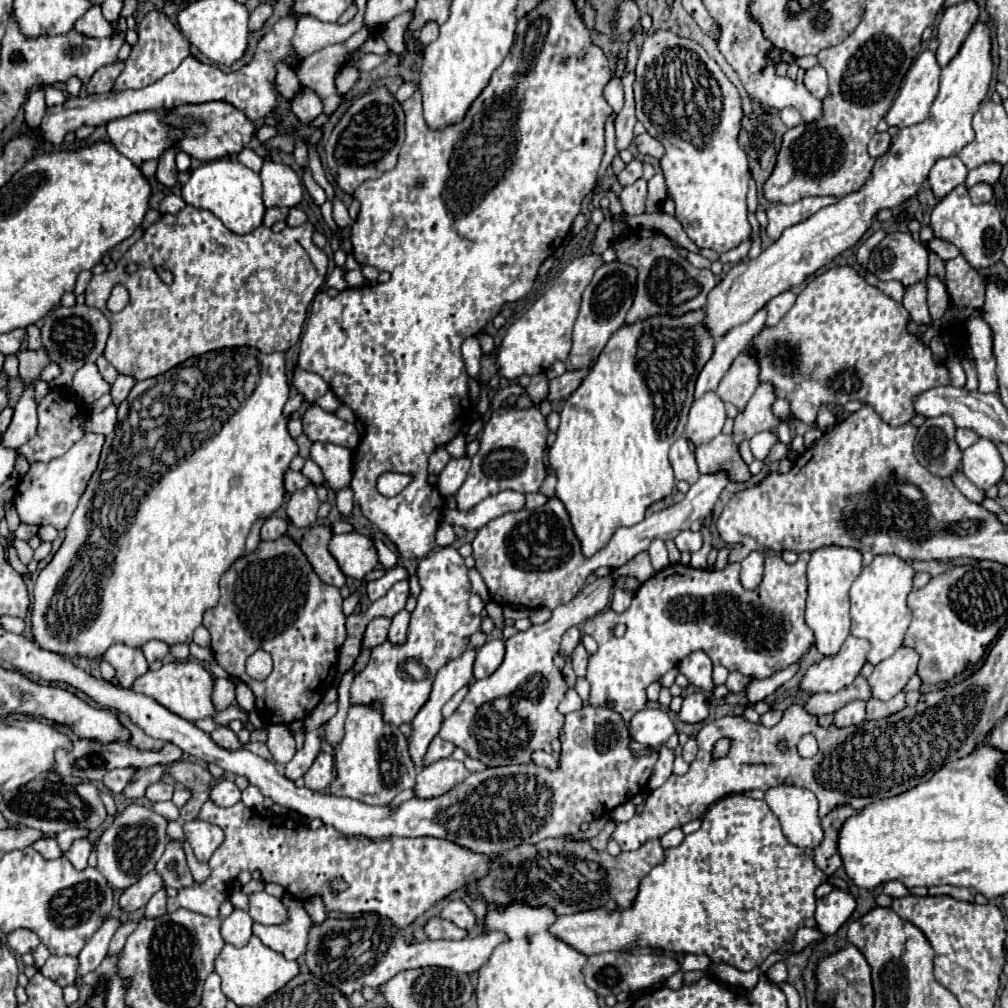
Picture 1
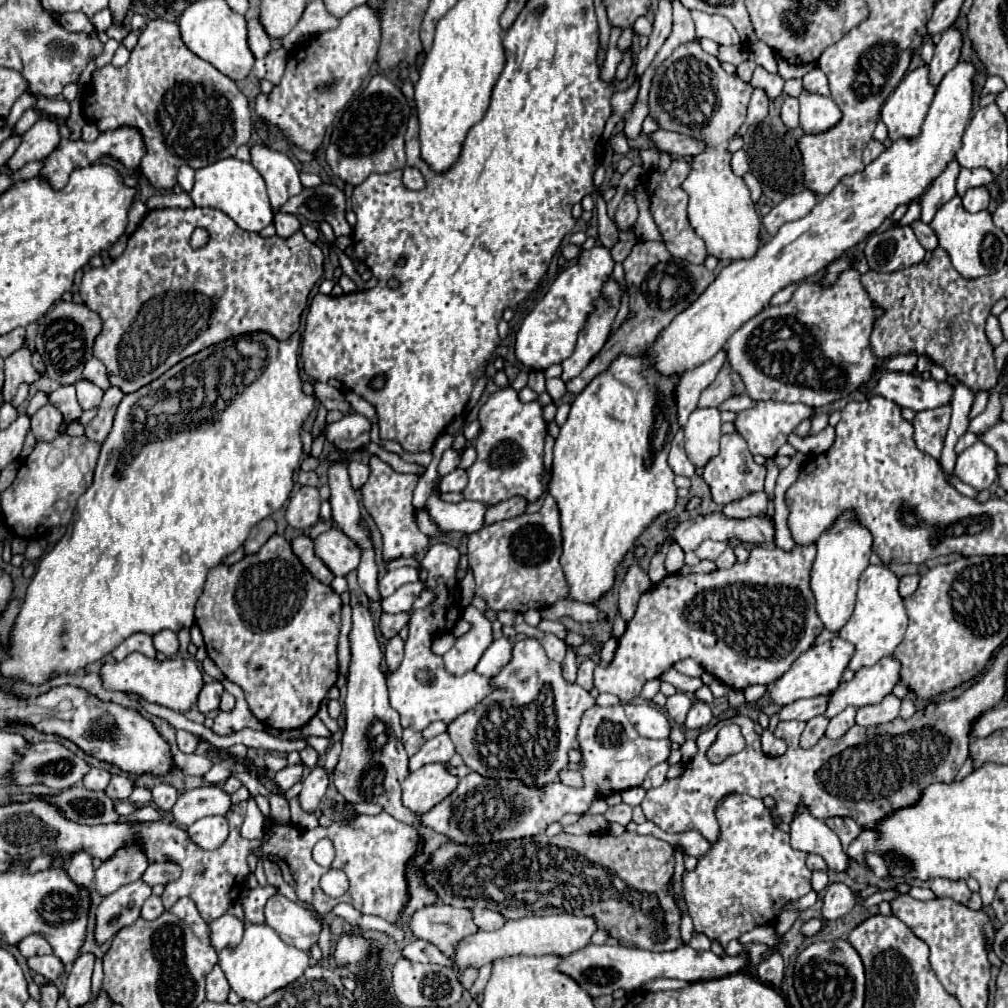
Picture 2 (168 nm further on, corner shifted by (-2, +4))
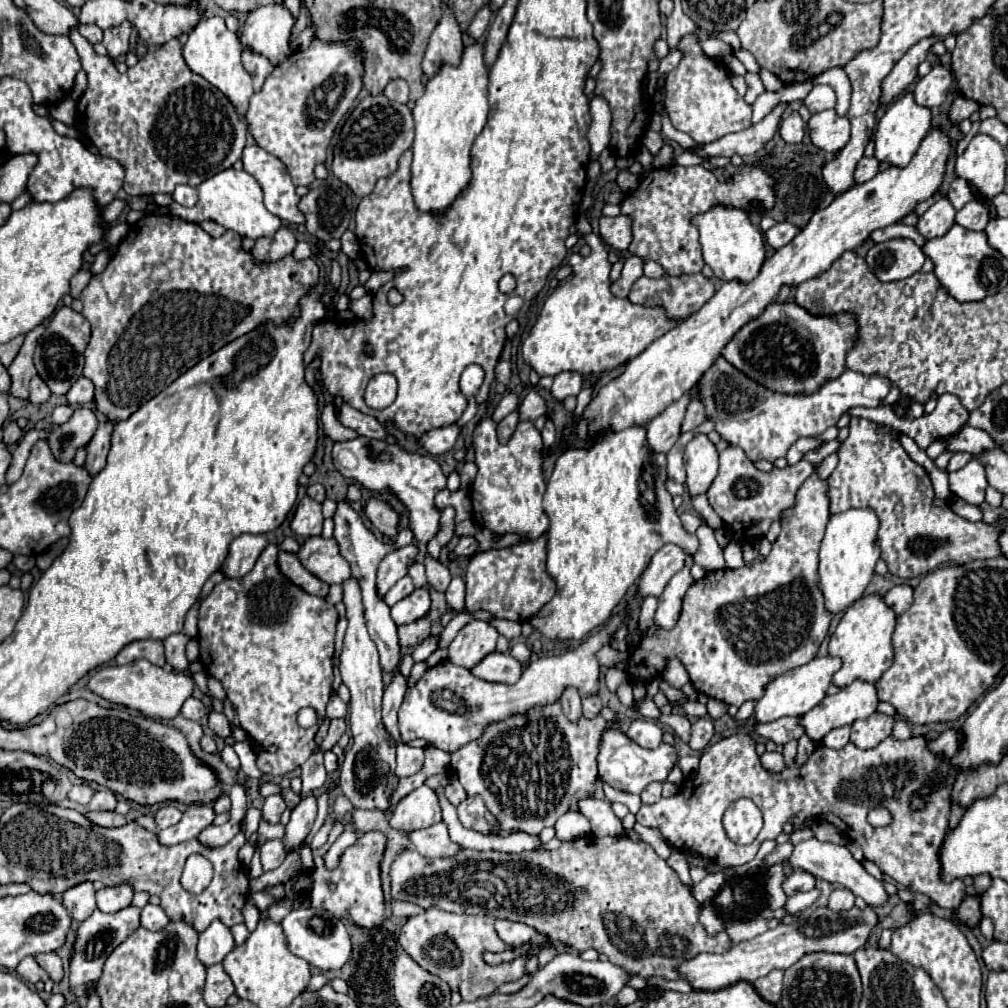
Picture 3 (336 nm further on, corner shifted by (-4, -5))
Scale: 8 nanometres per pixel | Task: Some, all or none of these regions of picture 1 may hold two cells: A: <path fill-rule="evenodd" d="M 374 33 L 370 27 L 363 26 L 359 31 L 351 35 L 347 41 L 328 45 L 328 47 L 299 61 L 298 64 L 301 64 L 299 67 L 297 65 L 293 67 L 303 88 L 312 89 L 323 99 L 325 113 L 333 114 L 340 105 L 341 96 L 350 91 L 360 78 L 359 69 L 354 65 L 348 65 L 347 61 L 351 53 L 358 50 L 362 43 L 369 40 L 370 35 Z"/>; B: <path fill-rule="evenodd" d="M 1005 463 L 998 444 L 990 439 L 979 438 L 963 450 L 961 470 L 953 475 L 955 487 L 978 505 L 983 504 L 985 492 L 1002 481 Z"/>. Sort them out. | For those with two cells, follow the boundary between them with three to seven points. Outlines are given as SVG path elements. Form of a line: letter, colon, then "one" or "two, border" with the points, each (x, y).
A: two, border (346, 65), (334, 75), (333, 80), (336, 91), (341, 95)
B: two, border (961, 469), (962, 473), (984, 492)

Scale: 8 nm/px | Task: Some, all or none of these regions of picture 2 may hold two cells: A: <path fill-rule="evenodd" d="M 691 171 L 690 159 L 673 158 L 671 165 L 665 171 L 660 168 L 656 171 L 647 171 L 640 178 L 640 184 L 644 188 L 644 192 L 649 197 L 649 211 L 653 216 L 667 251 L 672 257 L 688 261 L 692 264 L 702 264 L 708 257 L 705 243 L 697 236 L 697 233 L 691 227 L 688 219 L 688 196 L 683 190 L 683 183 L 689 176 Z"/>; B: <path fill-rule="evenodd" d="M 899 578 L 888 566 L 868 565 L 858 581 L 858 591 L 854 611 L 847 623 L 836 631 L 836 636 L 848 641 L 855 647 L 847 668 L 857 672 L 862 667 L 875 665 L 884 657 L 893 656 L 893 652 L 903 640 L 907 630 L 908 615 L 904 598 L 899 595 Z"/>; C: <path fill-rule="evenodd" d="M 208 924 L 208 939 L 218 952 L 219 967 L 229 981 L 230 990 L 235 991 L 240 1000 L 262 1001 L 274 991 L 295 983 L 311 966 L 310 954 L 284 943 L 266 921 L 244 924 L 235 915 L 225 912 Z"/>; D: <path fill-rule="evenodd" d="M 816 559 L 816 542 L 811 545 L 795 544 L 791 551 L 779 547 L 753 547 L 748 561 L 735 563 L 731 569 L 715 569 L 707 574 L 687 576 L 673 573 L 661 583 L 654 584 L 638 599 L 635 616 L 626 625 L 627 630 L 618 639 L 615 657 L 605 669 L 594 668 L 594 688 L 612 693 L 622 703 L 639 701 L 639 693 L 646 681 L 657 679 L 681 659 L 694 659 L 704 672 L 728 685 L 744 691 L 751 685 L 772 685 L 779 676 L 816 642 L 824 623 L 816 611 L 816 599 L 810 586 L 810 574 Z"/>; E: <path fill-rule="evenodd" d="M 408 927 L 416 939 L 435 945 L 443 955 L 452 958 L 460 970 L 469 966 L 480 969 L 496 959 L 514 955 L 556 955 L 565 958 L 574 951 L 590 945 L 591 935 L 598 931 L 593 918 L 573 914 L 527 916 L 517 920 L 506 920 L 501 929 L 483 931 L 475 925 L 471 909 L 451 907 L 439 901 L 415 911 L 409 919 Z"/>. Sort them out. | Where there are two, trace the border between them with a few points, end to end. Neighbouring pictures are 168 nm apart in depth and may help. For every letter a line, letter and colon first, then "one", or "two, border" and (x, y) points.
A: one
B: one
C: two, border (246, 924), (240, 941), (235, 946), (222, 948), (218, 952)
D: one
E: two, border (480, 930), (466, 936), (457, 945), (455, 954), (451, 957)

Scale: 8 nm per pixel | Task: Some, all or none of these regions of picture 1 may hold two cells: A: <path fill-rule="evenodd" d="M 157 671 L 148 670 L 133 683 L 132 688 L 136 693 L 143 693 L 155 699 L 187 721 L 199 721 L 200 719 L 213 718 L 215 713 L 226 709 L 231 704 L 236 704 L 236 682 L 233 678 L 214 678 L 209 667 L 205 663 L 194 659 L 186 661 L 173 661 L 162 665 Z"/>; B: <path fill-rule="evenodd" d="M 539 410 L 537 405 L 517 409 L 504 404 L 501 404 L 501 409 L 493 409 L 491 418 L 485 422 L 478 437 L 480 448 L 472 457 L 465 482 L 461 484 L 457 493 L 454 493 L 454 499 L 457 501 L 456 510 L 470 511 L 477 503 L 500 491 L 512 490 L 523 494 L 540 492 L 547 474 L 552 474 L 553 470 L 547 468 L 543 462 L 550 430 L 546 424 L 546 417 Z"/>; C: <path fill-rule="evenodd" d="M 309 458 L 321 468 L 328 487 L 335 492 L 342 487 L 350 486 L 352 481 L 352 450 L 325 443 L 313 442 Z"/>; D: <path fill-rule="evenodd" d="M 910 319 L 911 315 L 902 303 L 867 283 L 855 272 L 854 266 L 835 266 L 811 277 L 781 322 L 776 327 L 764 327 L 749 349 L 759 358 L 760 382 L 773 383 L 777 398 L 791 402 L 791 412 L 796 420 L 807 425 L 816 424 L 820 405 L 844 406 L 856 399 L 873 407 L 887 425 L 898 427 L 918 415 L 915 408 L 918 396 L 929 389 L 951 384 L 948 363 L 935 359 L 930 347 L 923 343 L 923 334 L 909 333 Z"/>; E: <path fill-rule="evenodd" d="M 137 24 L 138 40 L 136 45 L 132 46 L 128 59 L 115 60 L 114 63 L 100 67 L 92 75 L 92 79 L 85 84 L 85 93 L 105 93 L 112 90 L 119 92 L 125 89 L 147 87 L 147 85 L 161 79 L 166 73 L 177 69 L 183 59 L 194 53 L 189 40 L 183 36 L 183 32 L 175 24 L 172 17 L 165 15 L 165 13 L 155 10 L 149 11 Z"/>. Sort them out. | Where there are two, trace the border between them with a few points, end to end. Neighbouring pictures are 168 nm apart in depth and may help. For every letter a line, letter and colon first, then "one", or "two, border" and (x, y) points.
A: two, border (215, 678), (211, 697), (218, 711)
B: one
C: one
D: one
E: two, border (125, 60), (124, 66), (114, 80), (113, 89)

